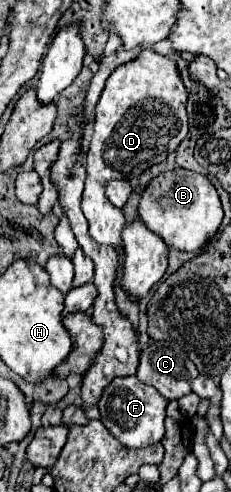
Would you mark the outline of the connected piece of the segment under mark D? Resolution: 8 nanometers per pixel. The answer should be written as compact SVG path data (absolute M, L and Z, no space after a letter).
M153 52L141 54L119 66L105 82L95 110L95 132L85 154L85 190L83 212L89 220L89 234L97 244L121 248L121 230L127 224L119 208L105 196L105 184L113 178L135 178L143 170L161 164L187 136L187 90L179 76L175 60Z

